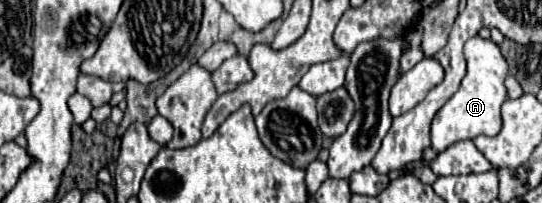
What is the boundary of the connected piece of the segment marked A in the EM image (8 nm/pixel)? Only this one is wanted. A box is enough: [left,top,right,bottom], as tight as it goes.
[431,35,509,153]

